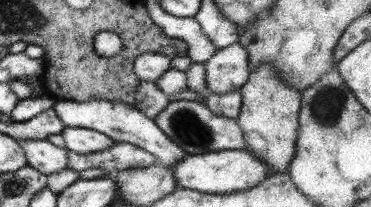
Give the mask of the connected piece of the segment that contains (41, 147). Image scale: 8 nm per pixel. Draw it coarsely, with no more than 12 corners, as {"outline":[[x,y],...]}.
{"outline":[[46,140],[16,141],[26,165],[49,174],[66,169],[67,150]]}

